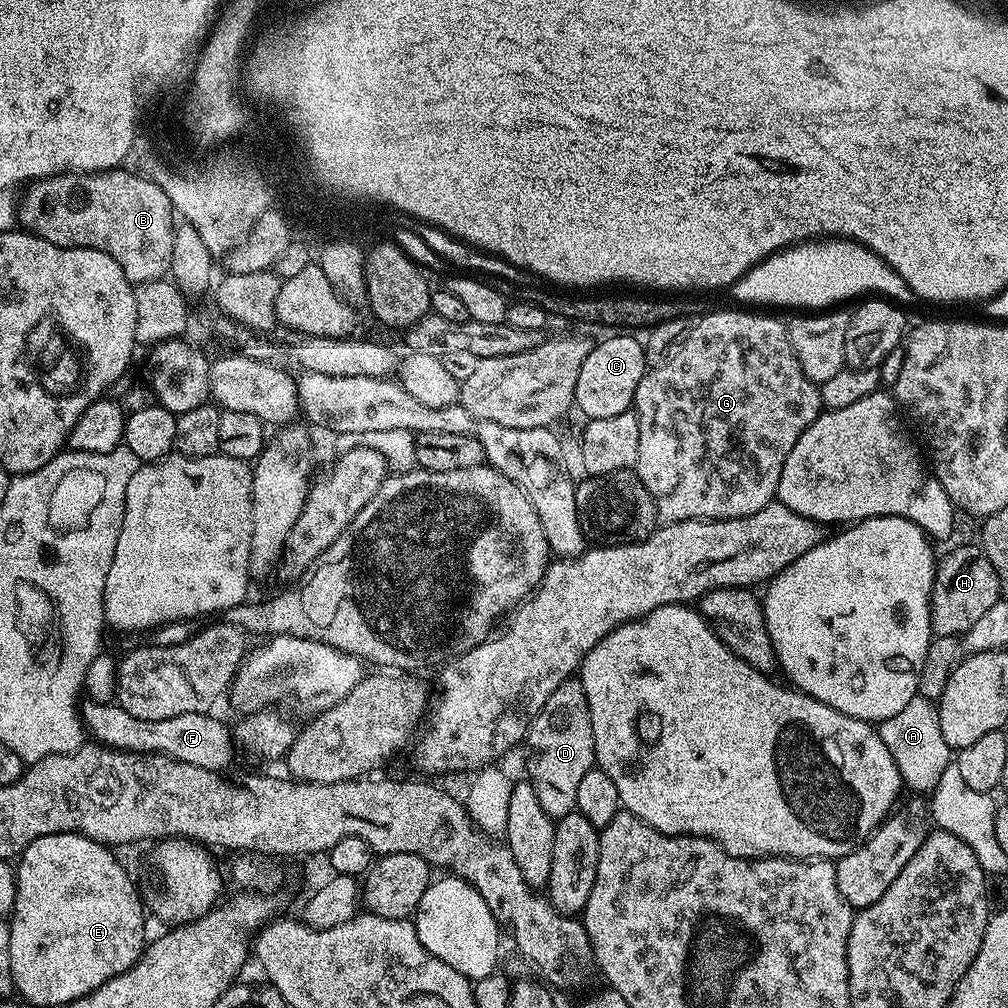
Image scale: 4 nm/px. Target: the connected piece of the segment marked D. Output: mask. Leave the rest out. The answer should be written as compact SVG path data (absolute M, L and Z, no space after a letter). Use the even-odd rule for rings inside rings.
M569 678L546 698L546 706L528 726L526 744L532 747L528 756L527 779L538 794L542 810L553 818L576 811L578 786L582 778L596 764L594 730L590 722L590 706L586 702L584 683L578 678Z

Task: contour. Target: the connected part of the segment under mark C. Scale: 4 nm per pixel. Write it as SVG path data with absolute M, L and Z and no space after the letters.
M622 335L626 336L608 336L601 344L593 343L590 354L586 354L586 362L582 362L574 404L588 420L614 418L614 414L622 414L633 407L638 382L642 382L646 371L644 345L632 337L635 335Z

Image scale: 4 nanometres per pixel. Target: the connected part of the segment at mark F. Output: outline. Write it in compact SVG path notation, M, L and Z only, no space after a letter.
M88 700L85 704L83 701L79 710L87 735L105 748L117 748L119 752L150 752L158 756L168 756L178 762L190 762L190 766L227 769L232 740L234 744L234 732L222 721L215 720L215 715L195 712L178 714L178 718L147 720L134 718L134 714L126 714L126 710L122 710L115 702L103 704L100 700Z

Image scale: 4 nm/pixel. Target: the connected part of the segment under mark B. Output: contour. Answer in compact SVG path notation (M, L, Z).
M113 169L111 172L58 172L54 176L49 176L46 180L38 180L27 185L24 197L18 200L18 224L23 231L32 232L35 236L40 236L46 242L54 242L54 246L63 248L93 248L102 250L102 254L110 254L120 266L128 281L134 286L142 282L165 279L170 271L171 258L173 256L174 235L176 227L175 209L167 197L166 192L156 184L153 179L146 180L142 176L126 172L126 169Z

